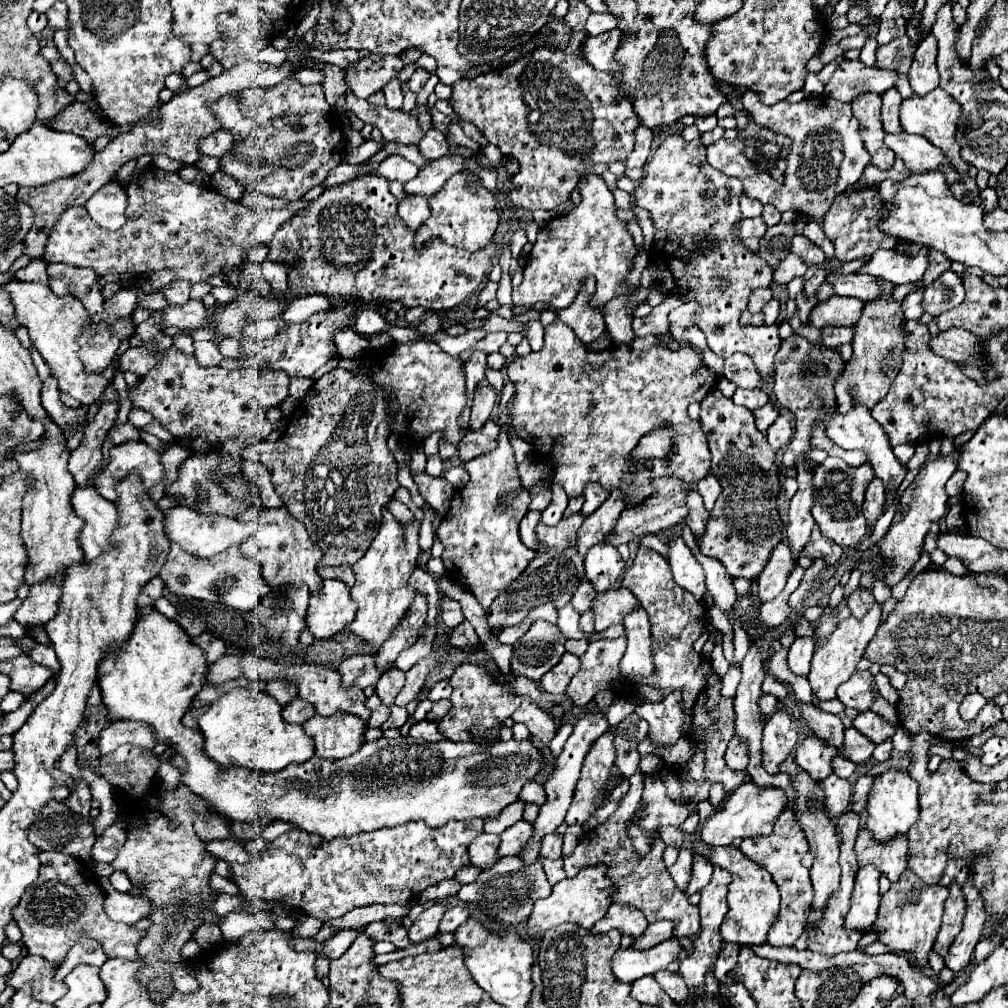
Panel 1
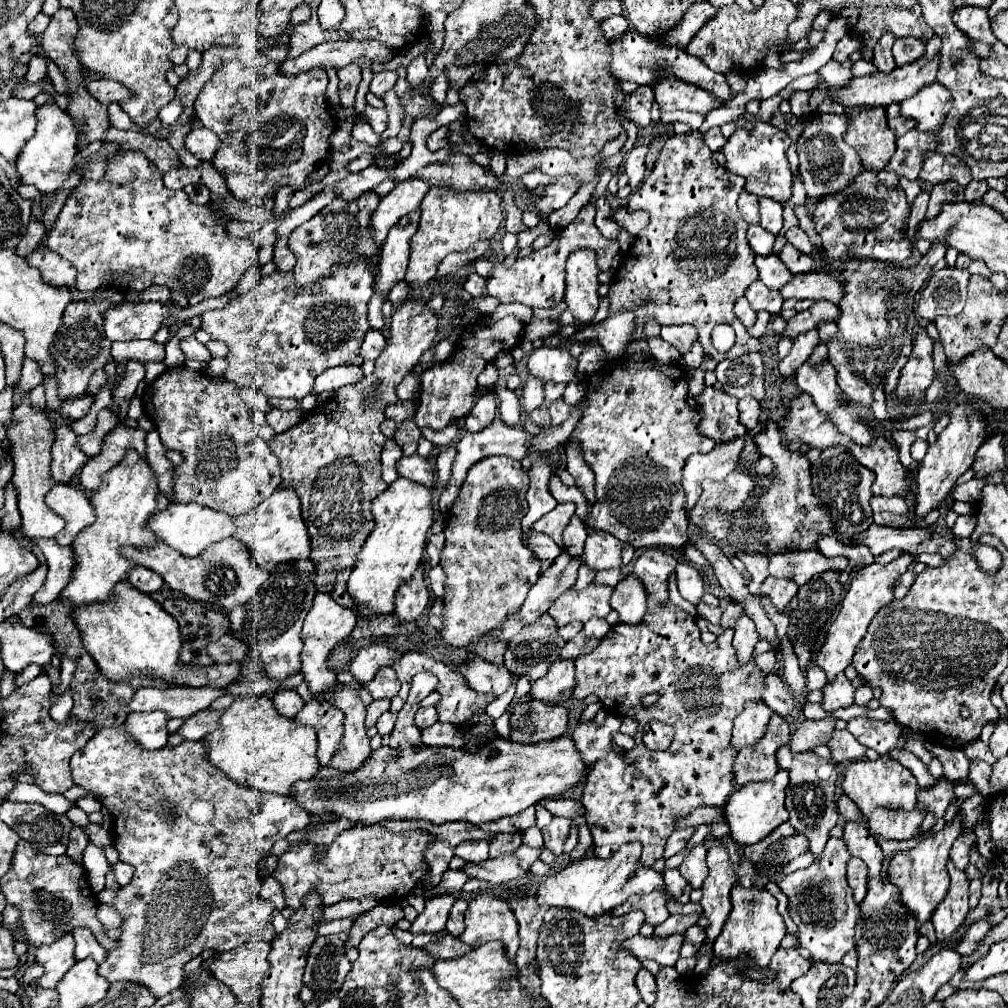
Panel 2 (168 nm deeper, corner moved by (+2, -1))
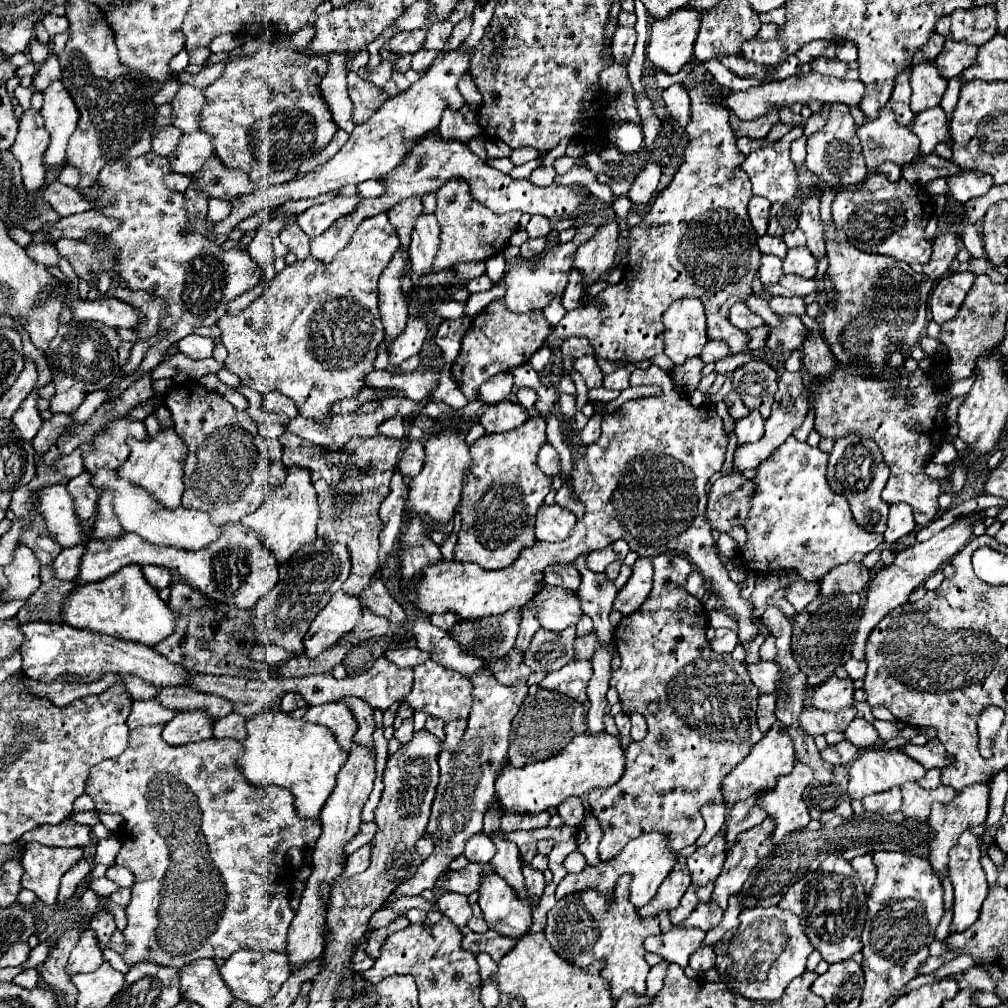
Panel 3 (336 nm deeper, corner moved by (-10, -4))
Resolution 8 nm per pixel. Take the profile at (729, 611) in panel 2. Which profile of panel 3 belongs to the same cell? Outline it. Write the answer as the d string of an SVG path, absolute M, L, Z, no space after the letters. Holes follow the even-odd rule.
M716 629L714 639L710 639L710 647L716 653L730 653L738 645L738 635L732 629Z

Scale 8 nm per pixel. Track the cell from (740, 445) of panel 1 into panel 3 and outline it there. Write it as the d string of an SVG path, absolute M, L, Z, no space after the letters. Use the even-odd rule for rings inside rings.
M730 391L730 393L728 393L728 397L724 399L724 403L726 403L726 407L728 407L730 417L734 417L734 419L744 417L744 415L748 415L748 413L750 413L750 411L744 407L742 399L740 399L740 397L738 397L734 391Z

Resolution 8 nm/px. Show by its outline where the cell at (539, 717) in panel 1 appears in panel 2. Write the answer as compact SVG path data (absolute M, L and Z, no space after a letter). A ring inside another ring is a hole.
M520 676L518 682L516 684L516 693L514 695L514 700L512 700L512 704L510 706L514 706L520 698L527 695L530 690L530 680L528 676Z

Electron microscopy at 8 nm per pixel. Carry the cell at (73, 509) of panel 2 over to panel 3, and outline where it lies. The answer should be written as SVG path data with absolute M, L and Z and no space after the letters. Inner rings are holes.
M50 485L36 491L38 511L42 513L50 537L62 547L74 547L86 539L84 525L80 523L66 485Z

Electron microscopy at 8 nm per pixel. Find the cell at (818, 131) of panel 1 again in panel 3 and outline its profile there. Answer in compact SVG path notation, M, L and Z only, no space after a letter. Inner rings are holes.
M844 103L832 105L826 125L808 137L806 149L808 149L806 167L810 167L810 171L816 173L828 187L842 189L842 187L850 187L850 185L860 185L864 181L864 177L868 175L864 157L860 151L860 141L856 135L856 123L850 115L850 107Z

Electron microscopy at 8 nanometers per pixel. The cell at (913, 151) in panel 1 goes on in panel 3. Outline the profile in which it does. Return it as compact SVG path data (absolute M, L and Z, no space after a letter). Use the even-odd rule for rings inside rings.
M966 171L964 175L956 175L948 179L948 187L958 203L966 203L970 199L982 197L992 187L992 175L984 175L980 171Z

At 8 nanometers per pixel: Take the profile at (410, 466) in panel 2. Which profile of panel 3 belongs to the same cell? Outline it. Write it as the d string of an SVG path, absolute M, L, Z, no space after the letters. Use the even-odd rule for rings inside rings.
M410 441L400 455L398 469L402 475L414 477L422 471L422 467L424 467L424 445L420 441Z

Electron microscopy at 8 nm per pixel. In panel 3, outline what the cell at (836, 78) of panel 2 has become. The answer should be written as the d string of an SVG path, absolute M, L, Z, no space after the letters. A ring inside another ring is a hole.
M818 57L810 63L812 71L820 73L820 75L834 75L834 77L844 77L848 71L848 65L838 61L838 59L828 59L828 57Z

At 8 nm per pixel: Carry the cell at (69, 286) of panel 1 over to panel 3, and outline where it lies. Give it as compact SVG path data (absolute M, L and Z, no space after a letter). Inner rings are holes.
M30 243L26 247L26 253L36 261L36 263L42 263L46 267L52 267L52 265L58 265L58 251L54 245L50 243Z

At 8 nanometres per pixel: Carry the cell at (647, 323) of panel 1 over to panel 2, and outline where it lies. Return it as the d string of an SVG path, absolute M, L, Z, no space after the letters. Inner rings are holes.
M684 324L684 326L668 326L668 328L662 326L660 338L666 340L666 342L670 342L672 346L676 346L676 348L684 354L684 352L688 352L690 344L692 344L698 336L696 336L696 328Z

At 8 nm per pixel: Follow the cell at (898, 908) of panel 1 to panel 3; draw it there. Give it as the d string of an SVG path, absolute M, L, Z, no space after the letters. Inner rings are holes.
M974 783L972 787L966 787L956 793L956 797L950 803L934 803L932 815L930 815L930 827L936 831L936 839L932 841L930 849L930 863L934 867L934 873L942 879L948 875L948 851L956 845L956 839L960 837L960 831L970 829L970 825L982 825L988 815L988 801L990 801L990 783Z

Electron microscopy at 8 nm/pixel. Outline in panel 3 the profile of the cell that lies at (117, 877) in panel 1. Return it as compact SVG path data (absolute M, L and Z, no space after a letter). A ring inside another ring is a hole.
M120 865L110 867L110 869L106 871L106 877L108 877L110 881L114 881L116 885L120 885L120 887L132 887L132 883L134 883L132 873L130 873L130 871L126 871L126 869L124 869L124 867L120 867Z

